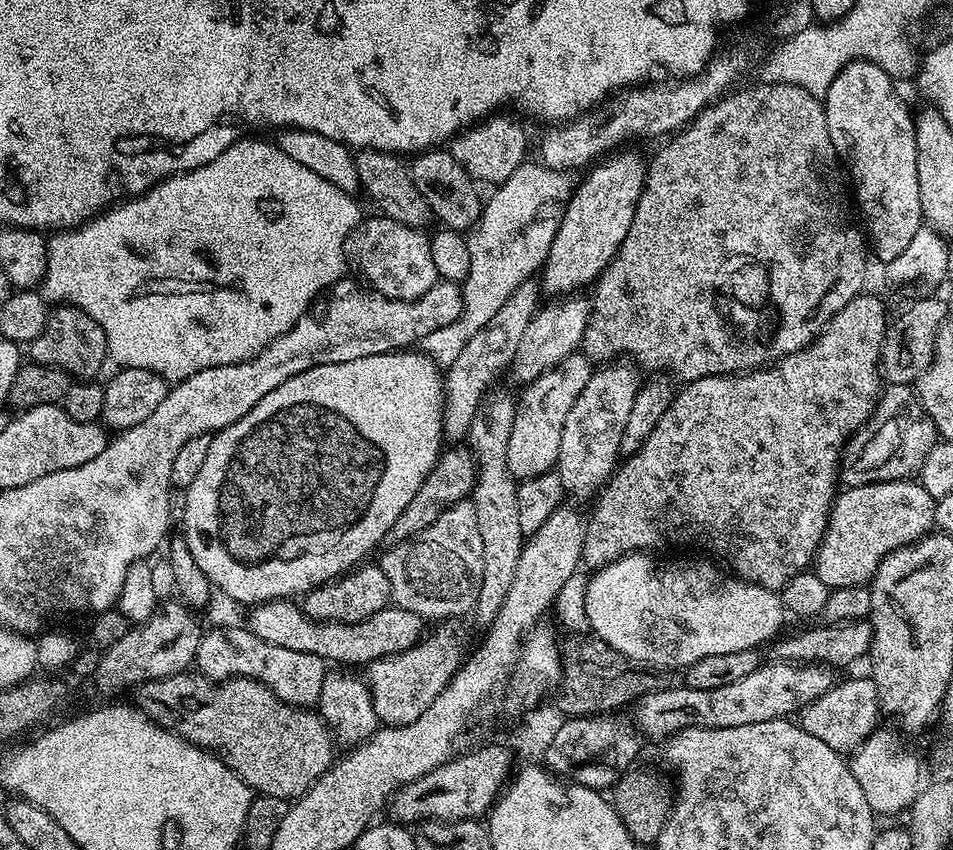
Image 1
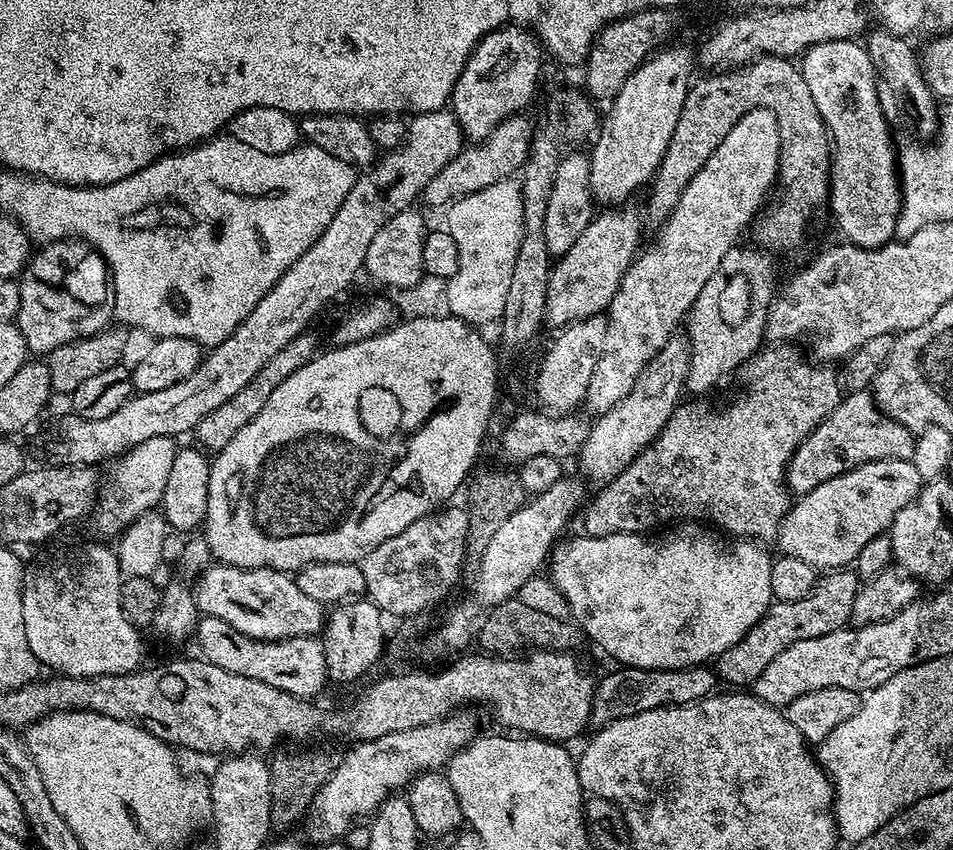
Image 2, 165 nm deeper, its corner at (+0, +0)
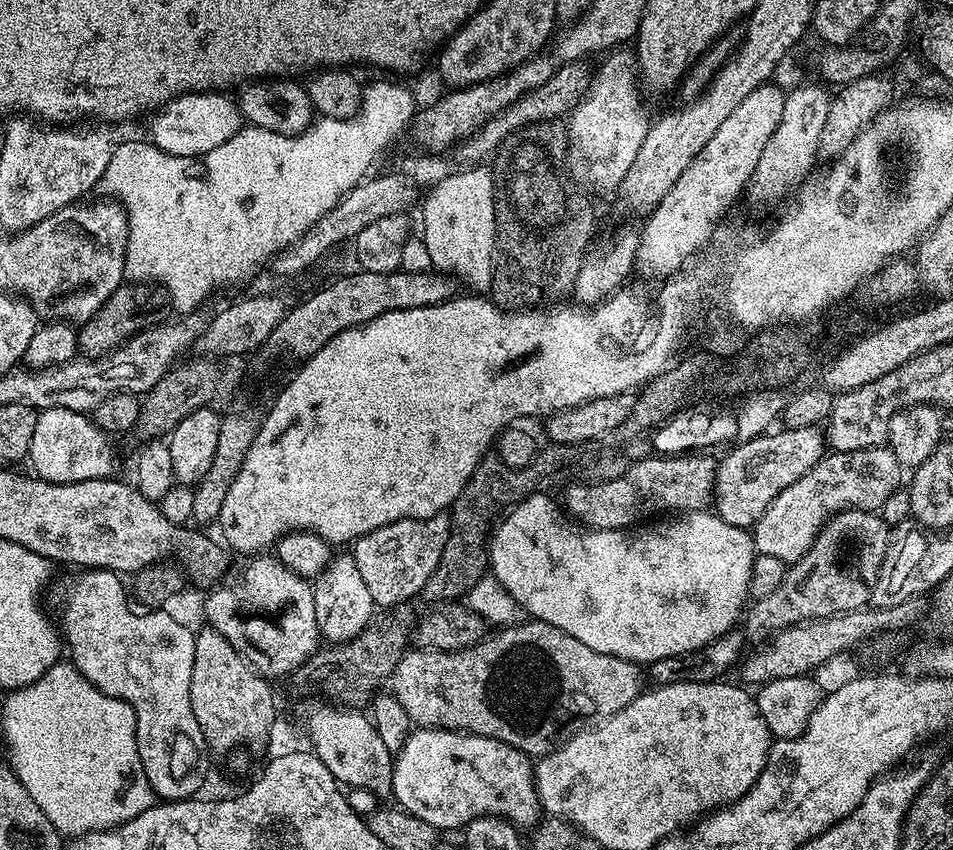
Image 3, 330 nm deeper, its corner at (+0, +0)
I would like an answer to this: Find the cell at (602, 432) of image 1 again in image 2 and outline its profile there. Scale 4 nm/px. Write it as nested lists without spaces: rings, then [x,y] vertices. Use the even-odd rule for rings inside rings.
[[[768,108],[750,110],[722,138],[718,150],[706,158],[702,170],[690,178],[690,182],[682,190],[682,198],[678,198],[678,206],[669,214],[668,219],[659,225],[660,233],[656,241],[645,247],[626,270],[622,282],[618,286],[618,294],[610,302],[606,313],[606,342],[602,345],[602,354],[598,358],[598,366],[594,366],[594,374],[590,378],[590,386],[586,390],[584,404],[592,414],[609,412],[619,400],[626,398],[630,390],[634,390],[634,382],[638,382],[638,374],[659,354],[669,340],[677,335],[676,327],[683,325],[691,309],[692,303],[709,281],[710,276],[718,270],[718,266],[726,252],[737,247],[740,231],[751,225],[761,211],[760,203],[768,191],[773,191],[780,170],[780,131],[774,114]]]

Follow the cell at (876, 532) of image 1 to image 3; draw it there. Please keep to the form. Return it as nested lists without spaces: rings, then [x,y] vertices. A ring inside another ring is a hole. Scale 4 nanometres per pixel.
[[[869,446],[853,452],[832,452],[825,455],[807,474],[798,478],[798,482],[786,486],[786,490],[782,490],[782,494],[778,494],[778,498],[774,498],[770,506],[766,506],[762,518],[758,518],[758,522],[751,529],[757,553],[783,561],[788,556],[793,556],[796,561],[802,559],[830,514],[845,508],[880,510],[888,496],[901,487],[900,472],[902,473],[902,465],[887,446]]]

